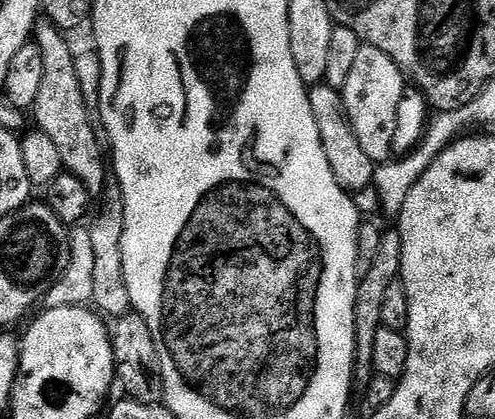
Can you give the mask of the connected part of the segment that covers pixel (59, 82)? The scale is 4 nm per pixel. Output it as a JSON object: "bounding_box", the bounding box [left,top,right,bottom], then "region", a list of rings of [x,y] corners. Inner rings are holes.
{"bounding_box":[32,20,108,196],"region":[[[49,20],[39,21],[37,25],[35,25],[32,38],[40,50],[40,60],[42,61],[43,70],[44,70],[44,76],[42,76],[40,79],[40,92],[37,93],[32,107],[32,118],[34,114],[35,120],[38,121],[38,122],[35,122],[37,129],[42,130],[44,132],[44,136],[49,136],[49,138],[52,139],[52,141],[54,142],[58,155],[60,155],[60,160],[62,161],[63,171],[65,171],[65,173],[71,174],[72,176],[76,176],[76,180],[80,180],[80,184],[84,184],[84,188],[88,190],[91,196],[101,195],[102,190],[105,188],[105,182],[108,177],[108,166],[107,166],[107,163],[106,163],[106,166],[104,163],[102,163],[102,150],[104,154],[104,146],[103,146],[103,143],[102,143],[102,146],[100,143],[98,143],[99,131],[96,129],[96,126],[95,126],[96,131],[94,131],[94,126],[92,123],[90,123],[90,114],[92,118],[91,107],[86,105],[86,101],[84,100],[84,92],[80,92],[80,80],[76,76],[76,64],[74,63],[74,60],[76,57],[75,51],[73,52],[70,51],[70,46],[68,43],[66,43],[67,35],[63,33],[63,31],[59,30],[58,27],[55,26],[54,23]]]}

